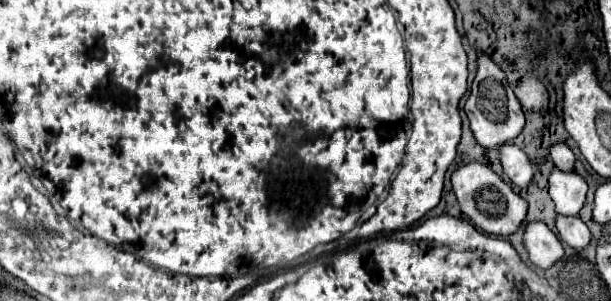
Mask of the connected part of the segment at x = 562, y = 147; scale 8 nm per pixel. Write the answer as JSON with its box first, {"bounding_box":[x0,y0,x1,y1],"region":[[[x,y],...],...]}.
{"bounding_box":[551,142,575,170],"region":[[[557,142],[551,146],[551,160],[559,170],[573,170],[575,164],[575,154],[565,142]]]}

